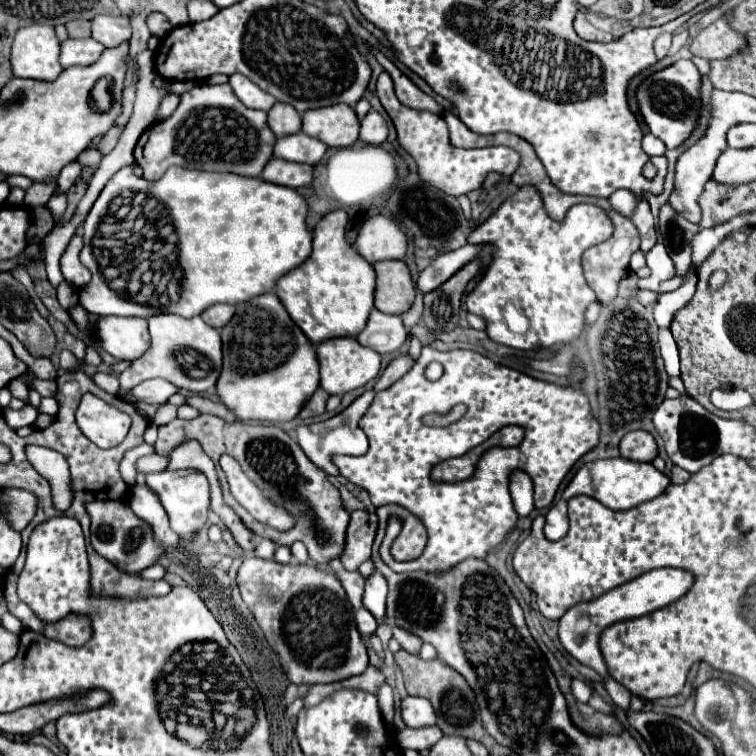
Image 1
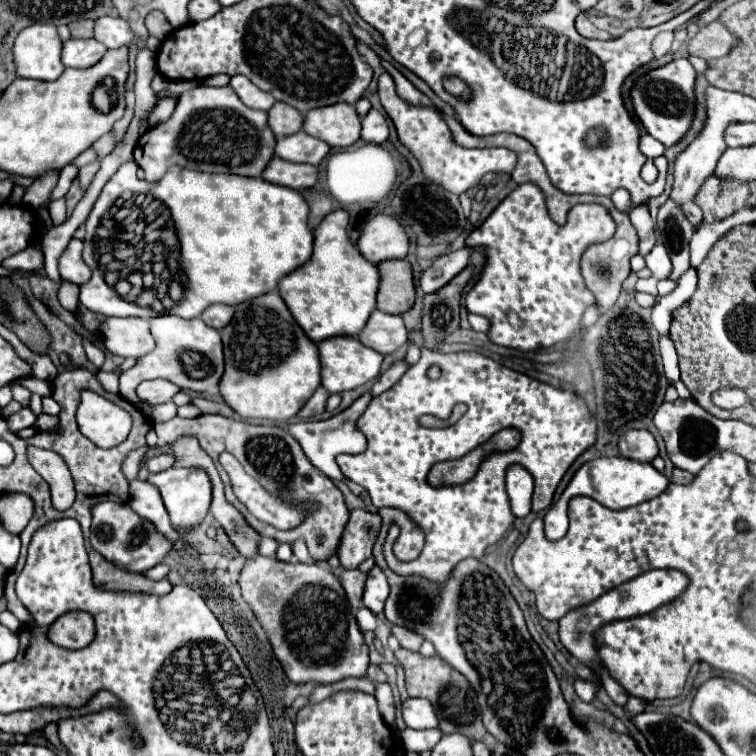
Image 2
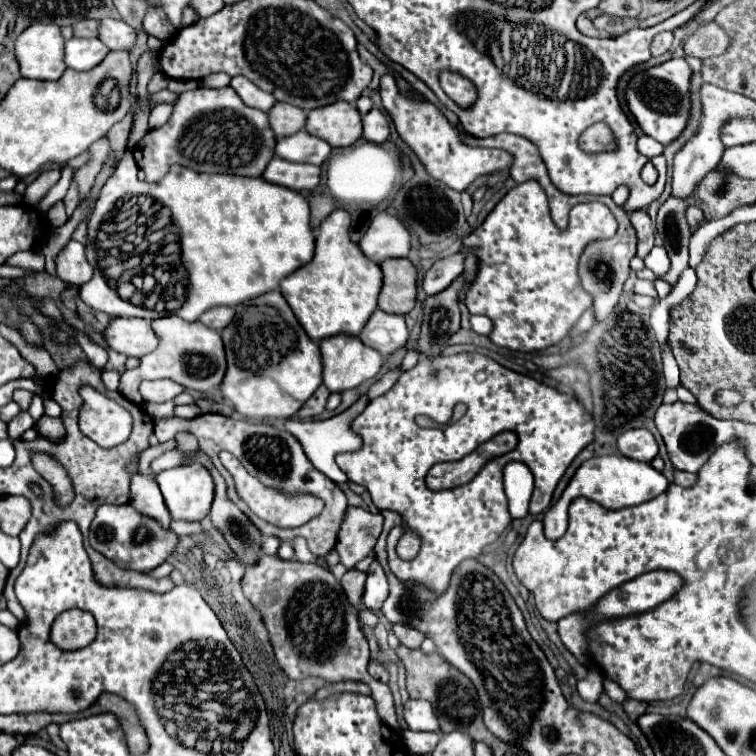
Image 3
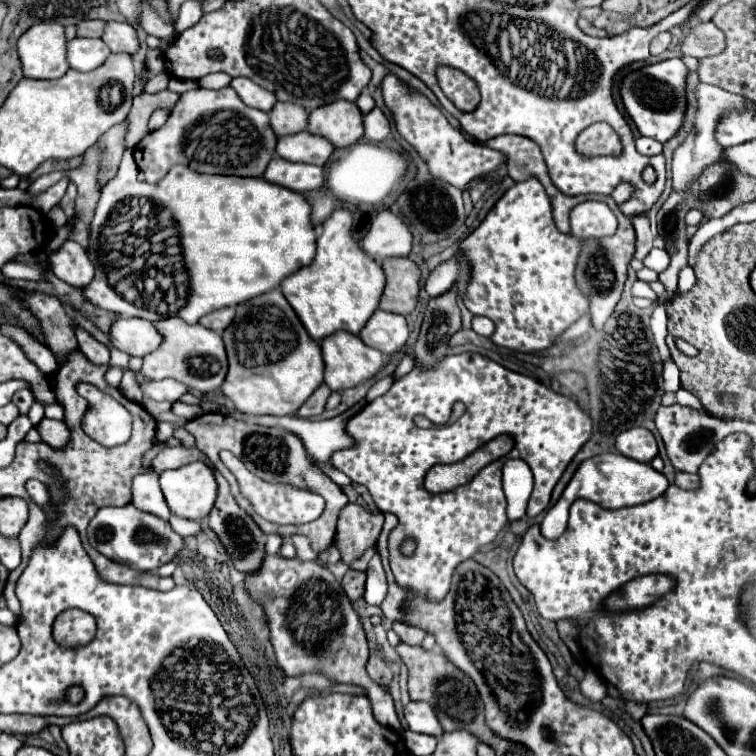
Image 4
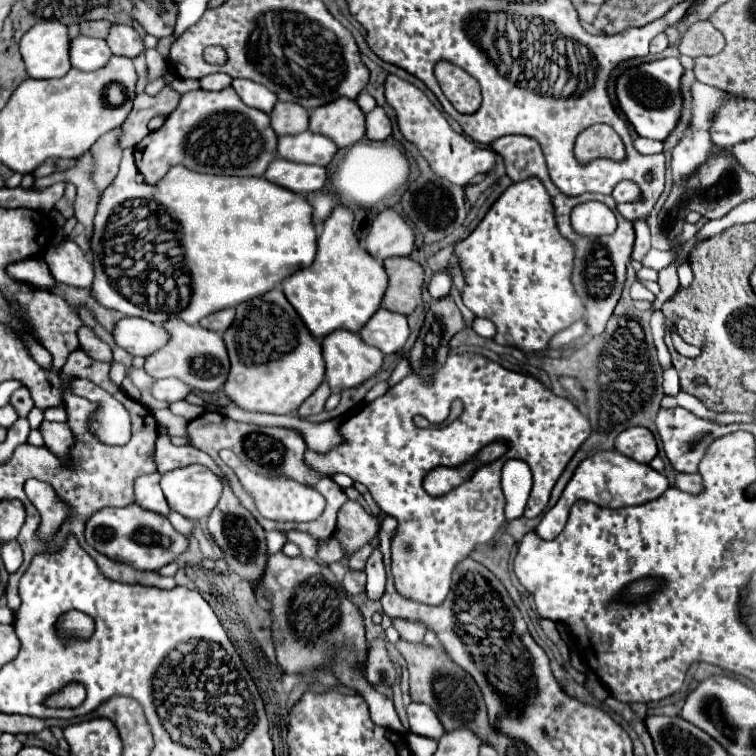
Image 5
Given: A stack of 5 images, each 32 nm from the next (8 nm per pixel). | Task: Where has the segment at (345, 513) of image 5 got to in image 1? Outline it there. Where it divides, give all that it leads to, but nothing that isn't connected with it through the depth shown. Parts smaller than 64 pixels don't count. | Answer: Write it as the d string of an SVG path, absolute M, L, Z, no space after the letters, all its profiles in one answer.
M354 510L346 528L346 544L340 562L346 570L358 570L358 566L370 558L372 542L378 530L378 516L366 510Z

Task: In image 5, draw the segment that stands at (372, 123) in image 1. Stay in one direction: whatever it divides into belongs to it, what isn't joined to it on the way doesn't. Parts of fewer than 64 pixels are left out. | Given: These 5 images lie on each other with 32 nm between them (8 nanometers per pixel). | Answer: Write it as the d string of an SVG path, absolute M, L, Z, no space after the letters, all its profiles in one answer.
M376 106L372 112L366 114L366 138L368 140L388 140L392 134L392 122L384 108Z

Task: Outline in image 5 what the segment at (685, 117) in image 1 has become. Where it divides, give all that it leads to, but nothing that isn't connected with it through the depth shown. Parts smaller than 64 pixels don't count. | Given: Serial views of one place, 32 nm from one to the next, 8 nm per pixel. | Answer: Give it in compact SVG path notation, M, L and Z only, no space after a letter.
M660 58L654 62L640 64L634 70L626 70L616 78L618 106L626 114L628 122L634 126L638 136L666 140L666 136L674 130L682 108L682 96L680 96L682 72L684 68L678 62L678 58Z

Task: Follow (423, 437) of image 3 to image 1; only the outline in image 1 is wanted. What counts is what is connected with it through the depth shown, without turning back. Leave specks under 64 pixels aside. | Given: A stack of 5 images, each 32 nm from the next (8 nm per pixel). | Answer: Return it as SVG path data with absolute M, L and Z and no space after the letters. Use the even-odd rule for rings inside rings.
M424 346L418 362L396 384L376 394L368 412L360 418L360 428L370 440L368 452L364 456L336 456L334 462L344 478L370 494L376 508L398 504L424 524L428 542L422 556L410 562L398 562L392 558L390 546L402 526L398 518L390 518L380 556L394 572L446 572L466 558L484 558L490 548L498 546L518 520L508 492L508 476L512 470L532 474L536 510L552 504L554 494L572 464L598 444L600 434L588 398L578 388L582 374L578 364L580 362L574 362L574 382L570 382L570 386L558 386L502 368L478 352L438 352ZM430 362L440 362L444 368L442 378L436 382L424 378L424 368ZM456 404L466 404L468 412L448 428L430 428L422 424L420 418L424 414L450 412ZM510 424L524 428L524 440L518 446L488 450L480 458L474 476L464 482L450 484L430 480L434 464L466 454L488 440L496 430Z

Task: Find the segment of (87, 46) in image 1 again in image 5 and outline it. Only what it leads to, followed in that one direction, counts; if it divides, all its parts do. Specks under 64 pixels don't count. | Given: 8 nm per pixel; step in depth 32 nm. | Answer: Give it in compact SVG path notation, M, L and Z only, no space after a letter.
M78 36L70 44L70 62L78 70L98 70L108 64L112 52L106 44L106 40L90 38L90 36Z

